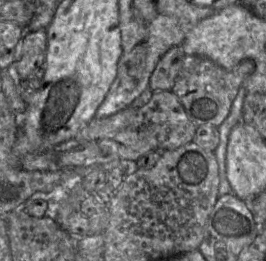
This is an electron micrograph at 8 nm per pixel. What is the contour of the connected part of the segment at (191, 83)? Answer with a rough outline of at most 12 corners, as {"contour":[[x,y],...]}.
{"contour":[[185,55],[170,91],[195,126],[218,127],[245,78]]}

